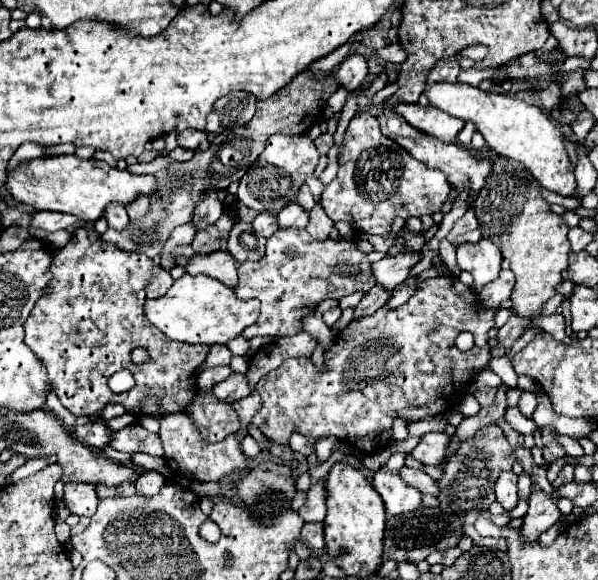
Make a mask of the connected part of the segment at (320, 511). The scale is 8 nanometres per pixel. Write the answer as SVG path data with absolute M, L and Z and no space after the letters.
M314 482L306 494L304 506L298 510L304 522L322 522L326 516L326 486L324 482Z

